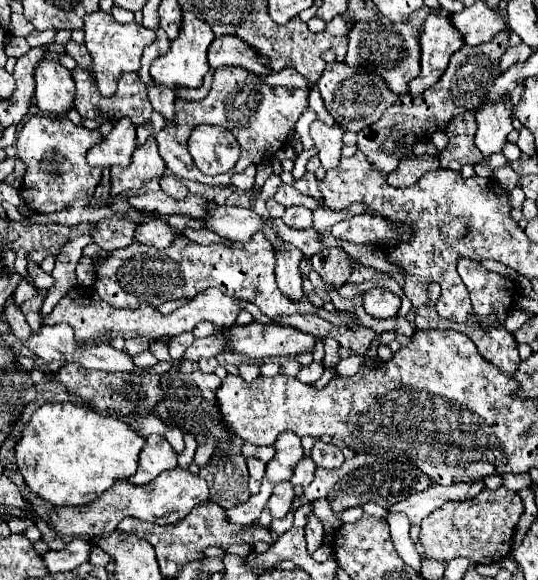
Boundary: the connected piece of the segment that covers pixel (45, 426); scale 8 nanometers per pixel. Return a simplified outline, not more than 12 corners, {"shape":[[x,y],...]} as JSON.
{"shape":[[46,403],[16,443],[26,485],[84,505],[138,469],[146,437]]}

